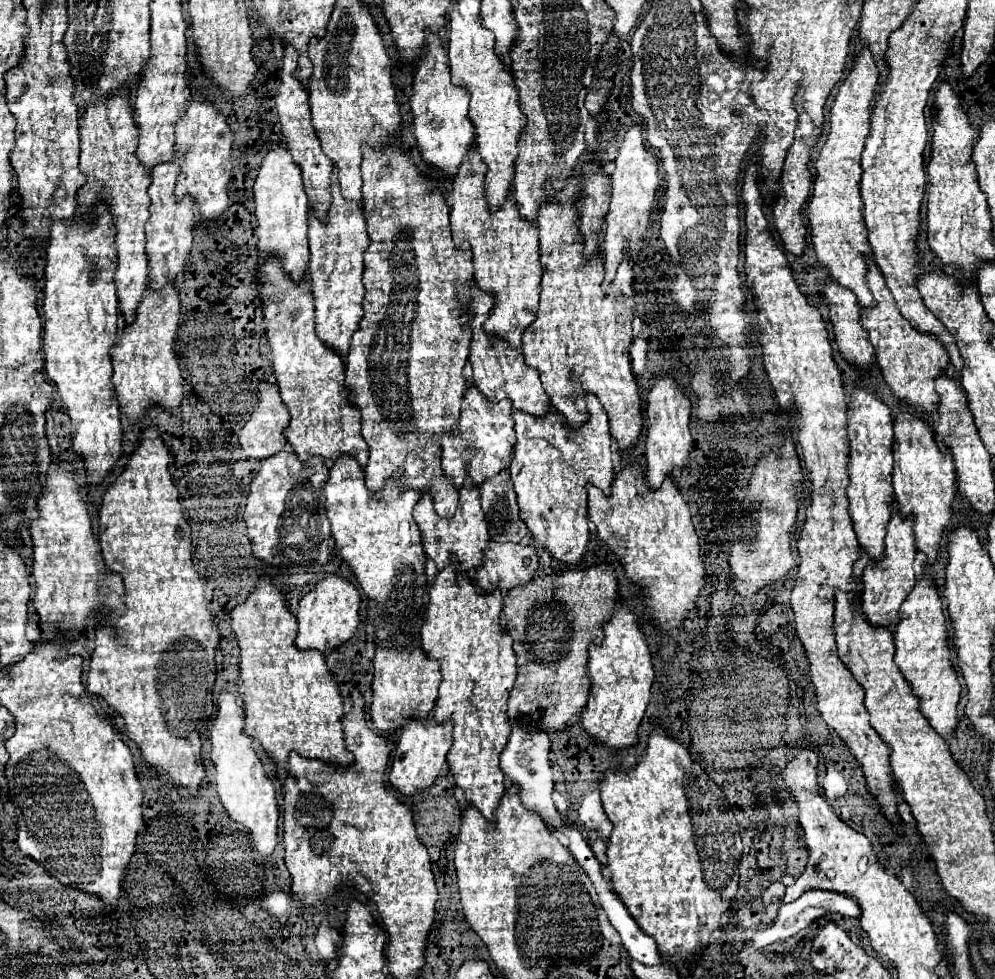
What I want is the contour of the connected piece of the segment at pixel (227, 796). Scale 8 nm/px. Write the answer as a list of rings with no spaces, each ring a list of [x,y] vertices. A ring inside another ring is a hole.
[[[224,689],[218,699],[218,713],[210,731],[212,753],[210,759],[216,769],[216,791],[220,803],[228,811],[228,815],[242,823],[248,833],[252,833],[256,841],[256,849],[262,855],[272,855],[278,843],[278,803],[274,795],[274,785],[266,775],[264,763],[254,749],[254,739],[244,733],[244,707],[240,701],[240,693],[232,689]]]

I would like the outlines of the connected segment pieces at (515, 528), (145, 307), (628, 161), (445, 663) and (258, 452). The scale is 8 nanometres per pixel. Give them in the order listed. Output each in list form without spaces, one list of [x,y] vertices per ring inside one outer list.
[[[508,471],[494,475],[480,487],[482,511],[488,521],[488,531],[494,541],[526,541],[528,527],[520,521],[520,511]]]
[[[170,281],[160,291],[154,291],[148,285],[146,293],[138,303],[134,321],[124,323],[116,333],[118,339],[110,349],[114,367],[112,383],[116,387],[120,407],[124,409],[124,415],[130,421],[136,421],[150,407],[150,403],[160,403],[172,411],[178,411],[178,405],[184,395],[180,367],[172,347],[178,321],[180,321],[180,295],[176,285]]]
[[[634,123],[626,129],[610,179],[612,179],[612,199],[610,199],[610,211],[606,215],[606,231],[604,231],[602,242],[604,269],[606,269],[606,279],[602,283],[602,289],[606,293],[608,293],[610,281],[616,275],[616,269],[624,257],[622,249],[628,247],[628,255],[632,259],[636,259],[636,255],[642,247],[644,231],[648,227],[650,211],[654,207],[654,193],[658,187],[658,159],[650,151],[650,147],[646,147],[642,125]]]
[[[456,559],[454,565],[436,573],[428,595],[430,603],[422,623],[422,647],[430,659],[438,659],[442,673],[440,695],[432,717],[438,723],[452,719],[454,743],[448,751],[448,769],[456,785],[464,789],[466,799],[492,821],[506,787],[498,759],[510,735],[506,701],[516,679],[516,655],[510,635],[500,625],[502,595],[500,591],[480,593],[468,579],[468,573],[460,571]]]
[[[258,381],[258,405],[252,411],[250,419],[244,423],[244,427],[238,431],[238,443],[242,445],[246,457],[266,459],[266,457],[282,451],[284,445],[286,445],[284,429],[286,429],[288,423],[290,423],[290,413],[280,399],[278,385],[270,383],[270,381]]]

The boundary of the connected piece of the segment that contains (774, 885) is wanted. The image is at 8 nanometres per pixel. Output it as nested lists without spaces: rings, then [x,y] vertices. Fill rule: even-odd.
[[[772,881],[764,891],[762,891],[762,903],[764,905],[780,905],[782,897],[784,897],[786,887],[782,885],[782,881]]]

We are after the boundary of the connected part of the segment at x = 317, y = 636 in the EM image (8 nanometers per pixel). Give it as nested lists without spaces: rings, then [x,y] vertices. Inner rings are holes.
[[[326,573],[322,579],[318,579],[314,585],[310,585],[310,591],[306,595],[302,595],[302,599],[298,603],[296,645],[300,649],[318,649],[322,653],[328,647],[342,645],[358,629],[358,623],[360,623],[358,611],[360,611],[358,589],[348,579],[344,579],[340,573]]]

